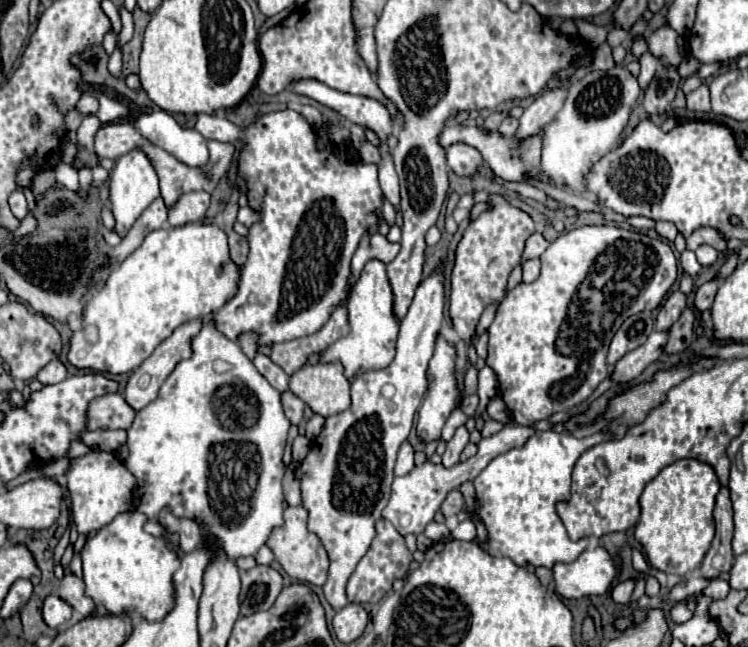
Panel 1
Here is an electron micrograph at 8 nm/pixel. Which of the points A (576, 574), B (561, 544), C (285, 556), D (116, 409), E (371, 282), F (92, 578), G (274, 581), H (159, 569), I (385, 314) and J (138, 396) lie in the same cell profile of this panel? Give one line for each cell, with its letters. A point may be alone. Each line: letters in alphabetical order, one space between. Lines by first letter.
A
B
C
D
E I
F H
G
J

